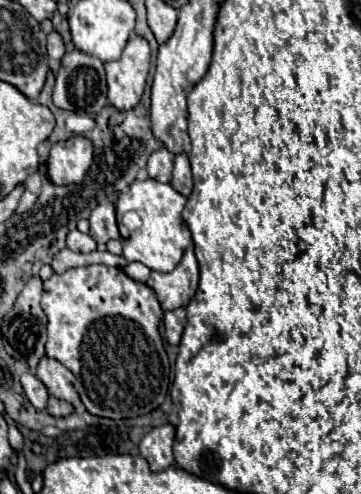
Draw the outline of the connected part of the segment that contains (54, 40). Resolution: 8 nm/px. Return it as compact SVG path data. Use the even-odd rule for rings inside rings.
M51 32L47 36L47 54L49 54L49 68L53 74L57 74L59 66L61 66L61 58L65 54L65 46L63 46L63 40L57 32Z

